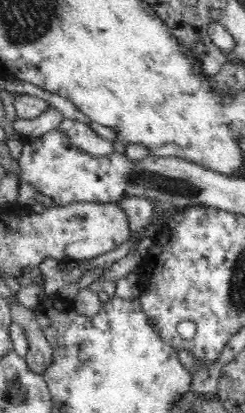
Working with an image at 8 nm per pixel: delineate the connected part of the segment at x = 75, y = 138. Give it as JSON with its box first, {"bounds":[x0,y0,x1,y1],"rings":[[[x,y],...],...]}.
{"bounds":[59,119,114,156],"rings":[[[65,119],[59,131],[75,146],[93,156],[107,156],[114,150],[114,143],[97,135],[91,127],[76,120]]]}

